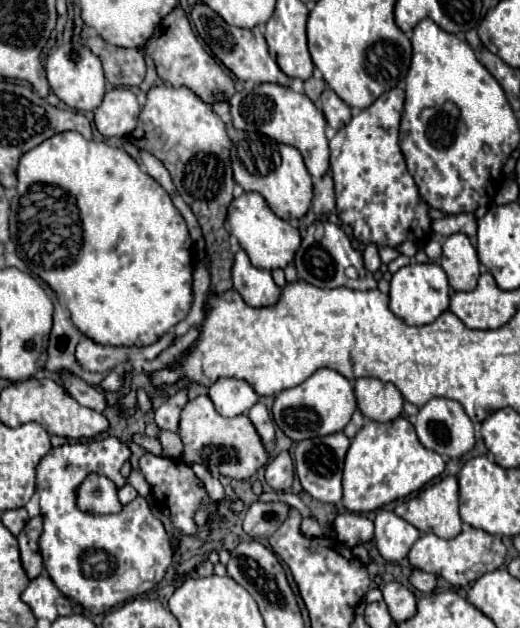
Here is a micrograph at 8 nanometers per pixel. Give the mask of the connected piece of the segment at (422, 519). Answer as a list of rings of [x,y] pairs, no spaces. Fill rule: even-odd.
[[[444,477],[438,483],[422,489],[416,497],[410,497],[396,505],[394,513],[404,521],[412,523],[420,533],[434,533],[442,539],[454,539],[462,531],[462,521],[458,515],[458,481],[456,477]]]

